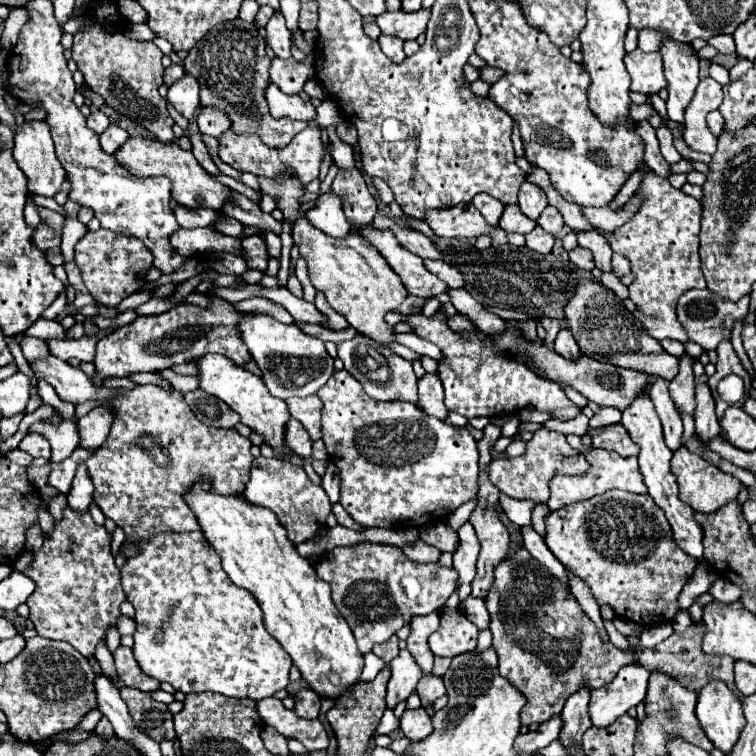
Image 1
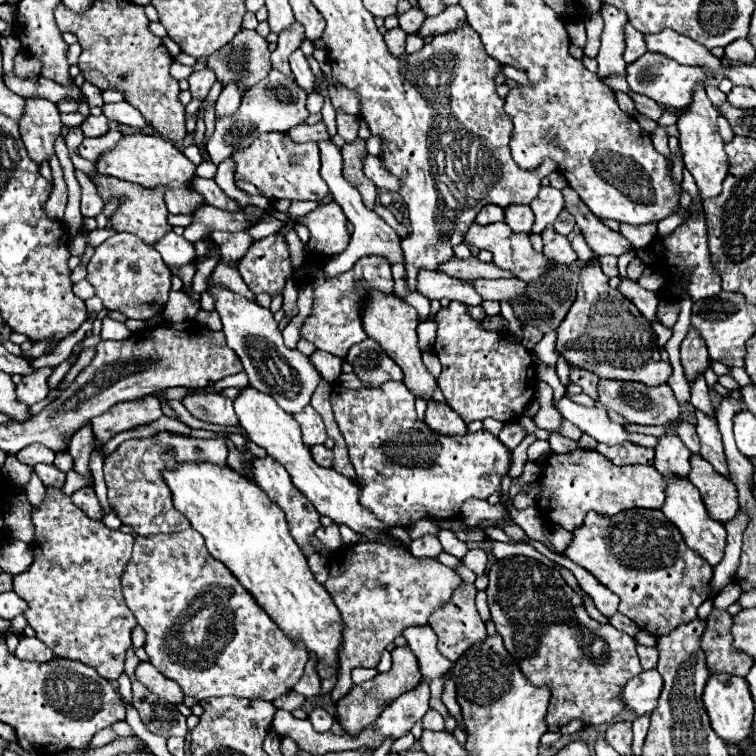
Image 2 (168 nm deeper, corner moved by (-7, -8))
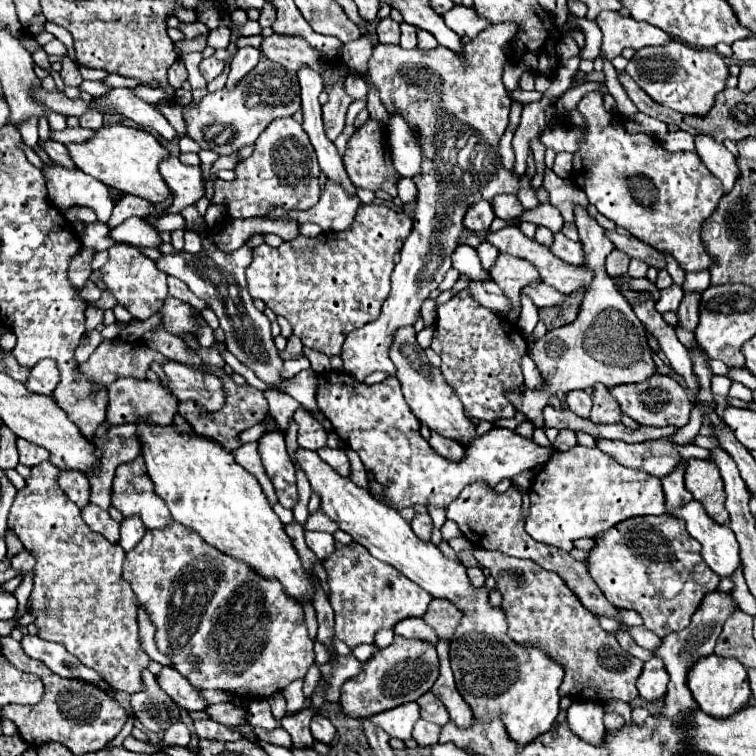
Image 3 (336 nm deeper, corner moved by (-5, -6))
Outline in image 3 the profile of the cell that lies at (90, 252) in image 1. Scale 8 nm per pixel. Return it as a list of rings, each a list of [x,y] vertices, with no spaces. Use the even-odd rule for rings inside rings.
[[[114,243],[108,249],[108,261],[104,267],[100,267],[100,277],[104,283],[104,291],[114,295],[116,301],[126,307],[136,319],[148,319],[150,315],[158,313],[164,299],[168,297],[166,275],[158,271],[156,263],[148,259],[138,247],[132,247],[128,243]]]

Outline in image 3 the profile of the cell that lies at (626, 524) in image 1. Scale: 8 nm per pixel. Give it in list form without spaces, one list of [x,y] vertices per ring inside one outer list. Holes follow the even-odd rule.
[[[644,515],[626,519],[610,527],[610,531],[596,535],[594,547],[588,551],[586,557],[586,565],[590,577],[598,583],[606,599],[616,607],[636,611],[642,617],[644,627],[656,633],[658,637],[666,637],[668,633],[682,631],[684,627],[688,627],[696,607],[720,583],[720,577],[714,575],[714,571],[710,571],[710,567],[706,567],[704,559],[700,557],[698,541],[690,537],[682,519],[674,519],[672,515]]]

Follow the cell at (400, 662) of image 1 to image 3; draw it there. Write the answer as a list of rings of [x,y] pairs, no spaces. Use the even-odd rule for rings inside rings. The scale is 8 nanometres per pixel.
[[[404,703],[404,705],[398,705],[394,709],[388,709],[370,717],[370,721],[382,727],[390,737],[396,737],[402,741],[412,739],[412,727],[418,719],[420,719],[418,703]]]

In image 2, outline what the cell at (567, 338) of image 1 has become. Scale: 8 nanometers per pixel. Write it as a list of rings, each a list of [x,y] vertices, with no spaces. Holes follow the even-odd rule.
[[[570,369],[570,381],[580,385],[582,391],[598,403],[598,381],[600,379],[594,373],[588,373],[584,369]]]

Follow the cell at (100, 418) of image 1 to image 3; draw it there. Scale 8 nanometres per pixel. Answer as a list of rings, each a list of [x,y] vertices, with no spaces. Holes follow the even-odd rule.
[[[122,377],[108,387],[108,409],[106,409],[106,423],[110,425],[124,425],[124,423],[154,423],[154,425],[172,425],[172,417],[178,411],[178,399],[168,395],[162,385],[140,381],[132,377]]]

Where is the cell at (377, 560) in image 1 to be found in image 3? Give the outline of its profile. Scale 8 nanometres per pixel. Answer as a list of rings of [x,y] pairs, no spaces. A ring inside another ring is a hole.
[[[336,543],[334,553],[322,563],[328,575],[328,601],[334,609],[336,637],[350,649],[374,643],[374,637],[382,629],[394,629],[396,623],[408,617],[422,617],[432,601],[432,595],[404,577],[392,565],[374,559],[362,545]]]

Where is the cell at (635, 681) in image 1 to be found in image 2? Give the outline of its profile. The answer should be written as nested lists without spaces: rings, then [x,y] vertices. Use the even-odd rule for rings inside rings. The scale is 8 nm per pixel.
[[[656,669],[642,671],[634,679],[630,679],[628,685],[624,687],[622,697],[624,697],[626,707],[630,707],[636,715],[652,713],[652,709],[656,707],[656,701],[660,697],[662,685],[664,685],[664,681]]]

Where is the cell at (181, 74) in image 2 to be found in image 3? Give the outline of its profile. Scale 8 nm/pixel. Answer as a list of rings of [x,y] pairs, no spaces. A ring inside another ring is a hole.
[[[175,61],[168,70],[168,81],[172,87],[179,89],[188,79],[188,72],[183,61]]]

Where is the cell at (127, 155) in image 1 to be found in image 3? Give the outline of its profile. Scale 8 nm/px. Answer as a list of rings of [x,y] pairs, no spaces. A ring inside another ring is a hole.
[[[124,125],[102,127],[96,133],[98,135],[94,135],[88,143],[72,143],[68,147],[70,157],[74,159],[78,169],[110,187],[118,187],[124,193],[138,195],[150,203],[164,203],[170,197],[170,191],[158,167],[162,159],[170,159],[172,155],[152,133]]]

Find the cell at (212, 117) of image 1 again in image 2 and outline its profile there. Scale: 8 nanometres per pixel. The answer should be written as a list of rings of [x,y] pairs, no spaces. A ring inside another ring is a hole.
[[[230,81],[228,85],[224,85],[218,101],[216,101],[216,115],[230,115],[236,113],[236,109],[240,107],[240,85],[236,81]]]

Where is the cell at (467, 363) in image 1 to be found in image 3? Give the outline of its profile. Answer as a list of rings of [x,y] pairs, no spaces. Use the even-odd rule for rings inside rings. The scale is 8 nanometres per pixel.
[[[460,291],[438,307],[432,349],[442,357],[440,371],[462,401],[468,417],[478,421],[514,417],[516,409],[506,399],[506,391],[524,385],[520,361],[528,353],[528,341],[518,327],[504,323],[502,317],[478,305],[468,291]]]

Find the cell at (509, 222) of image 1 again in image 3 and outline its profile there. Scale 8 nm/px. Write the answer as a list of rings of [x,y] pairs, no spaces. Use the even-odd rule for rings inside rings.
[[[498,195],[496,199],[492,199],[492,207],[494,207],[496,217],[510,223],[516,221],[524,213],[524,207],[520,205],[516,195]]]

